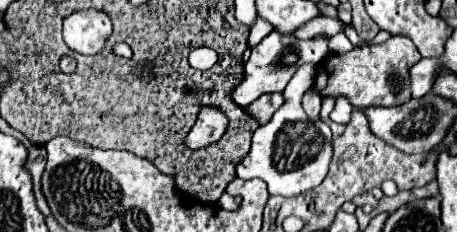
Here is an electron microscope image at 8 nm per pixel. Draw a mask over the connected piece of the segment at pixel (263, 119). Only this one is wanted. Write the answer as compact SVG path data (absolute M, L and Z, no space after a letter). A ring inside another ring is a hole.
M266 94L260 96L258 100L254 100L250 106L244 108L244 112L248 116L252 116L260 126L270 122L270 118L274 116L274 112L284 104L284 96L282 94Z

